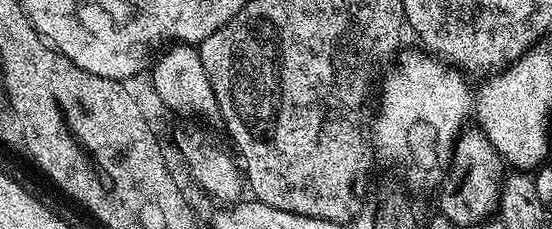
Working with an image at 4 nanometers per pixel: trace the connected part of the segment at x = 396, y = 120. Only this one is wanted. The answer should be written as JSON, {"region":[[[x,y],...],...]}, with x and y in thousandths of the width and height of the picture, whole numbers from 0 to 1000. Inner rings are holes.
{"region":[[[770,214],[755,218],[757,223],[730,218],[726,236],[719,245],[712,288],[697,314],[696,341],[690,349],[688,432],[692,415],[692,441],[687,459],[683,445],[681,498],[674,520],[674,638],[678,646],[678,672],[687,699],[694,694],[696,707],[708,712],[710,725],[723,729],[723,738],[728,742],[730,773],[726,769],[726,777],[734,786],[745,821],[781,817],[781,825],[786,825],[808,777],[808,755],[815,742],[815,716],[822,686],[822,611],[837,585],[841,559],[846,550],[848,524],[844,524],[844,498],[851,485],[851,380],[844,367],[846,332],[839,323],[832,297],[815,288],[813,275],[781,240],[779,227]]]}

